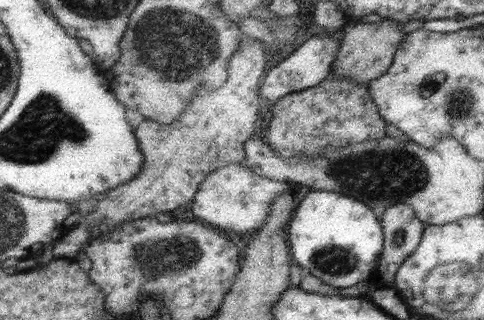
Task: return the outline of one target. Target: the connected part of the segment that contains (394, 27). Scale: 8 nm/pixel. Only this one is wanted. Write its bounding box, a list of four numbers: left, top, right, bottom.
[330,18,406,85]

